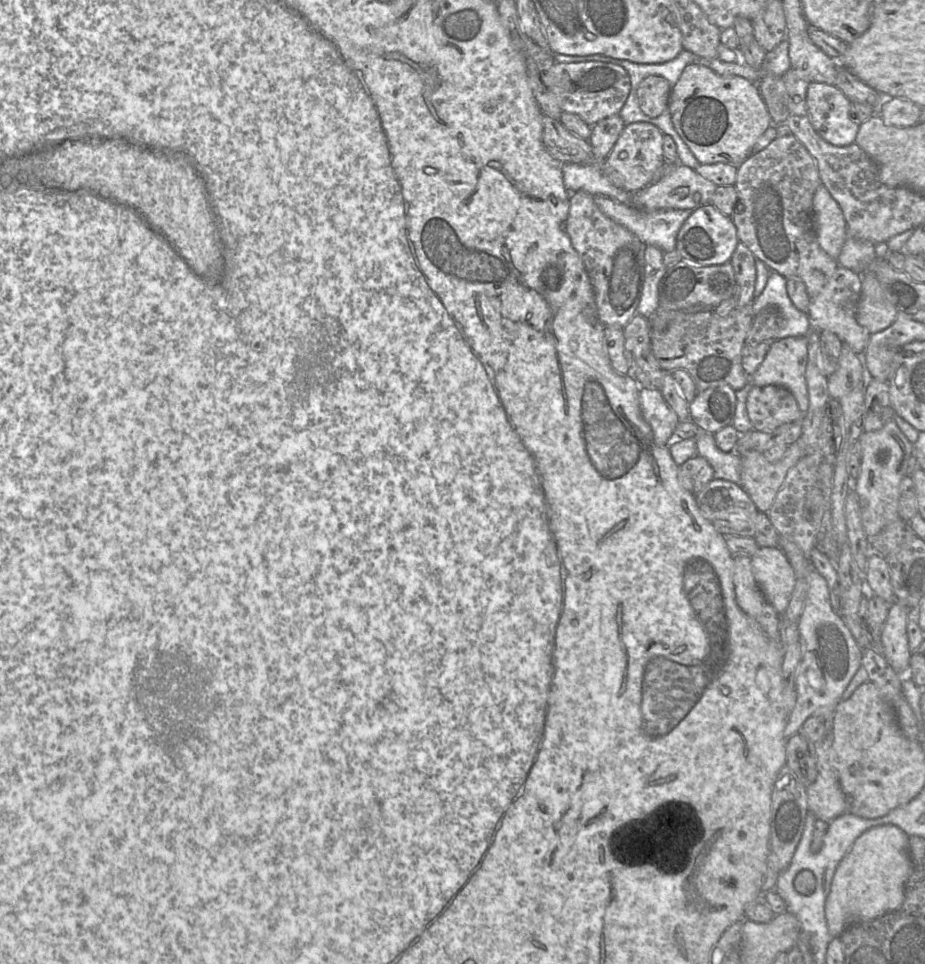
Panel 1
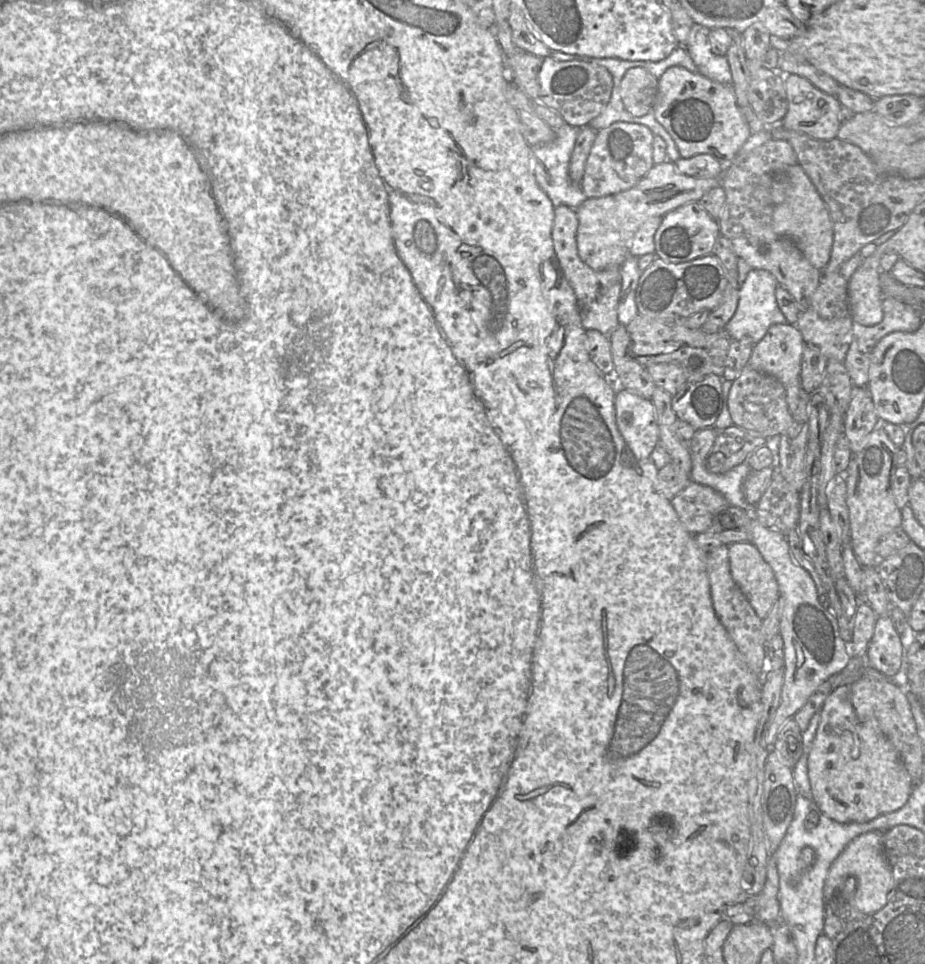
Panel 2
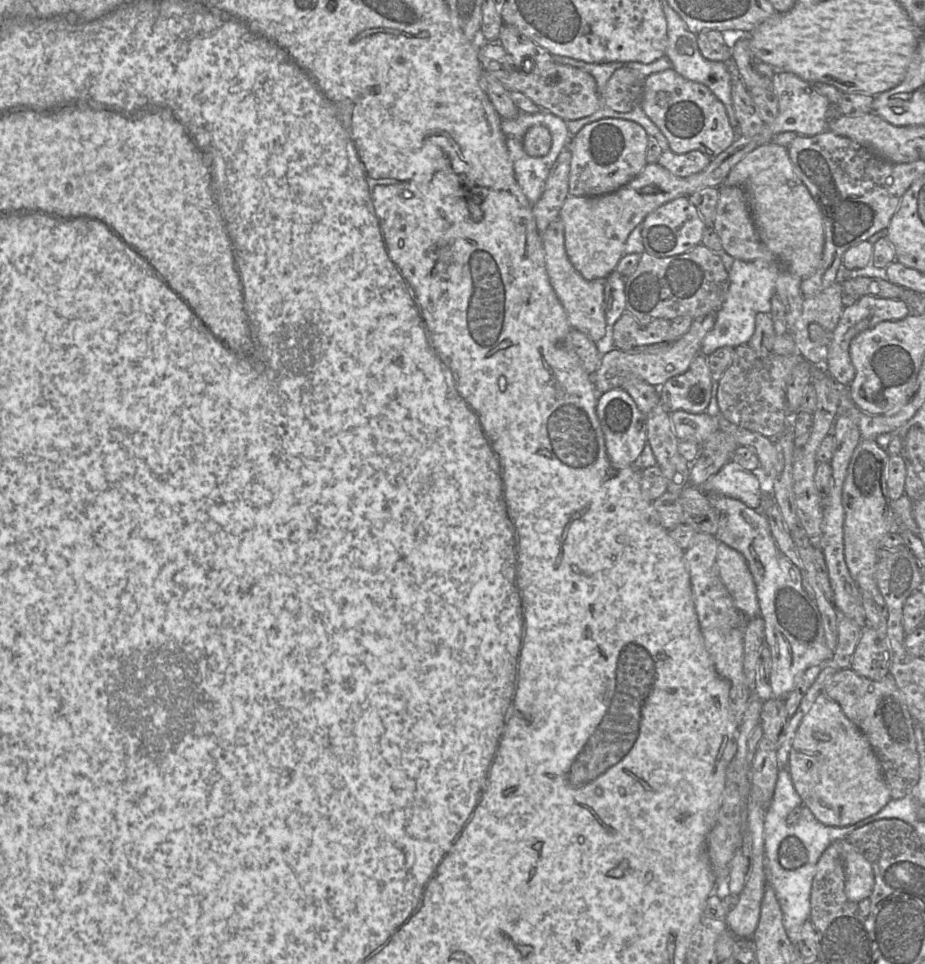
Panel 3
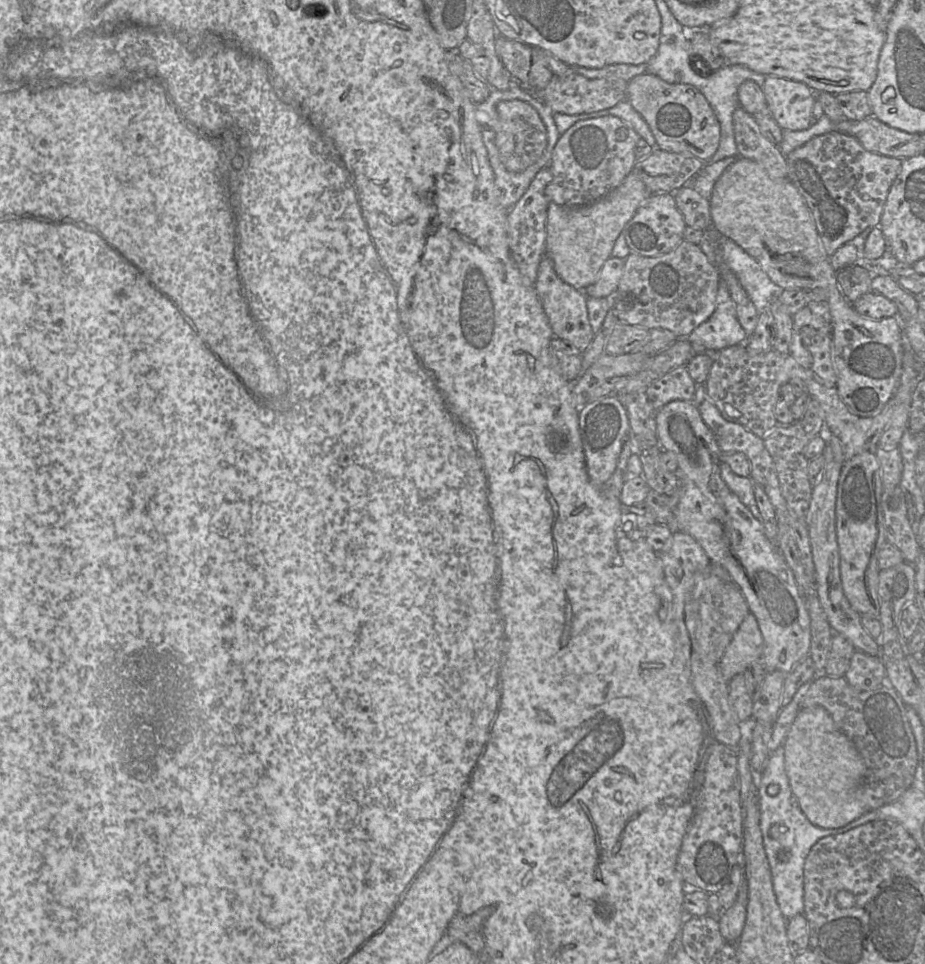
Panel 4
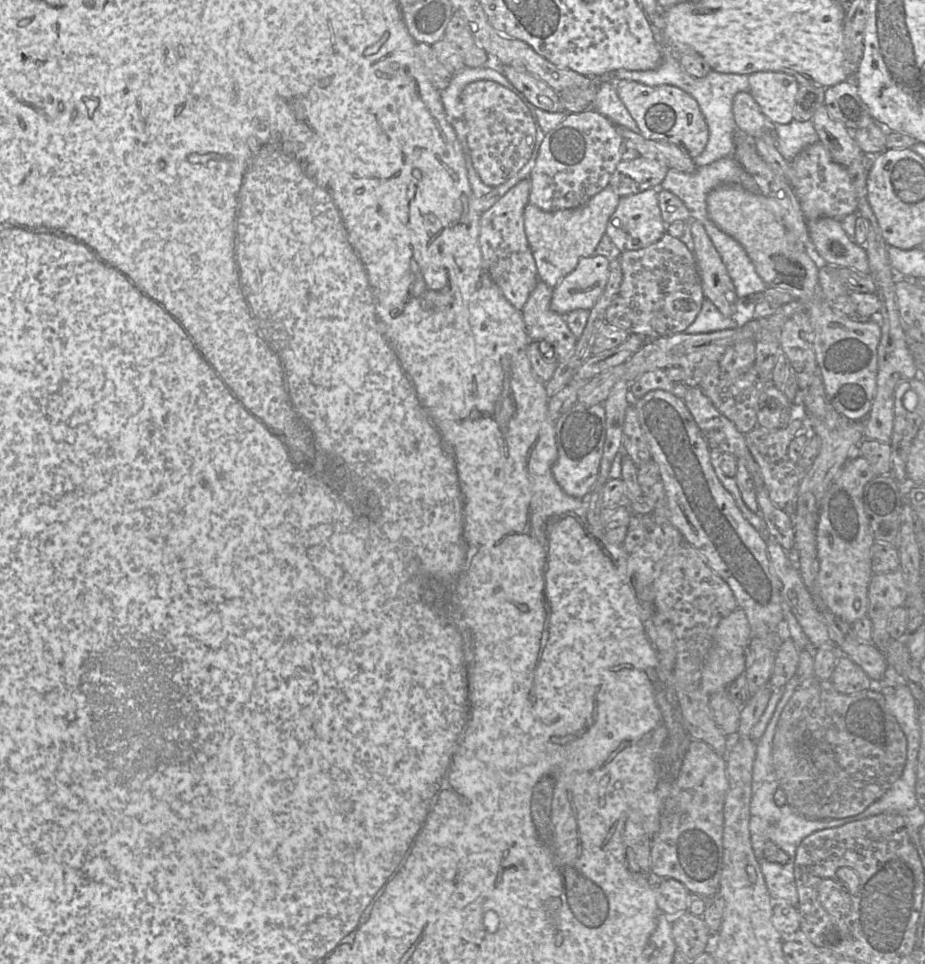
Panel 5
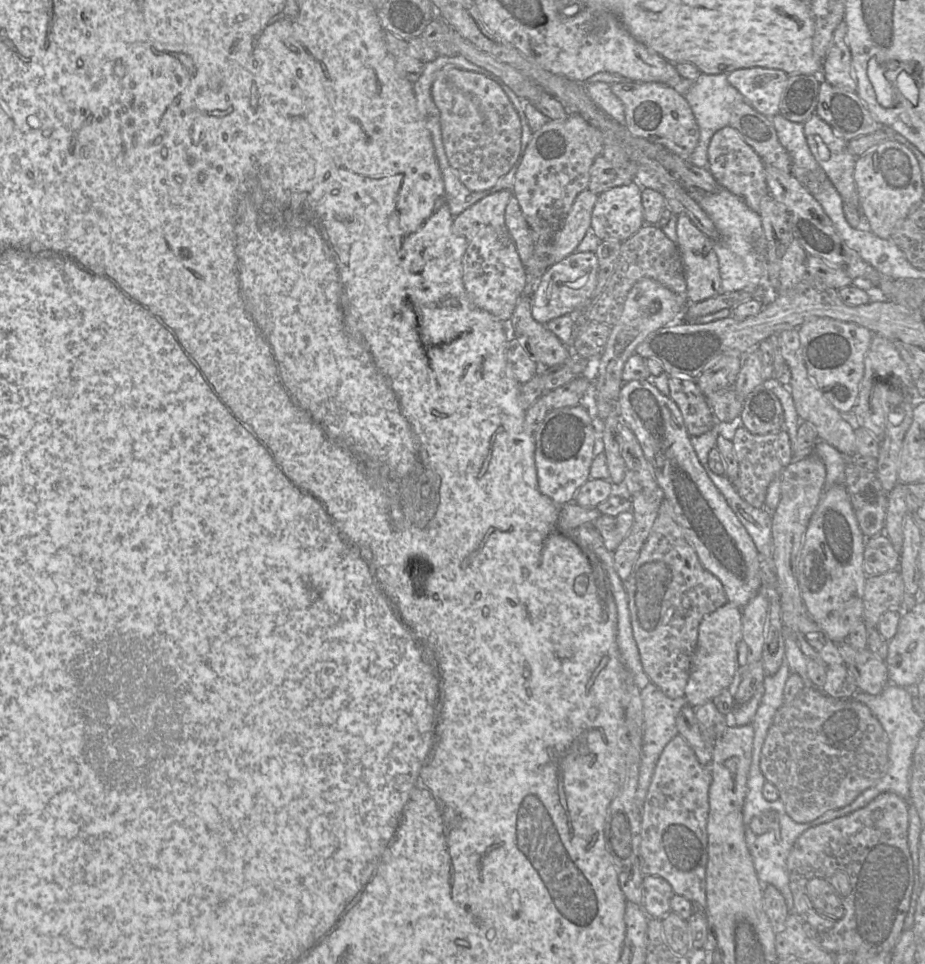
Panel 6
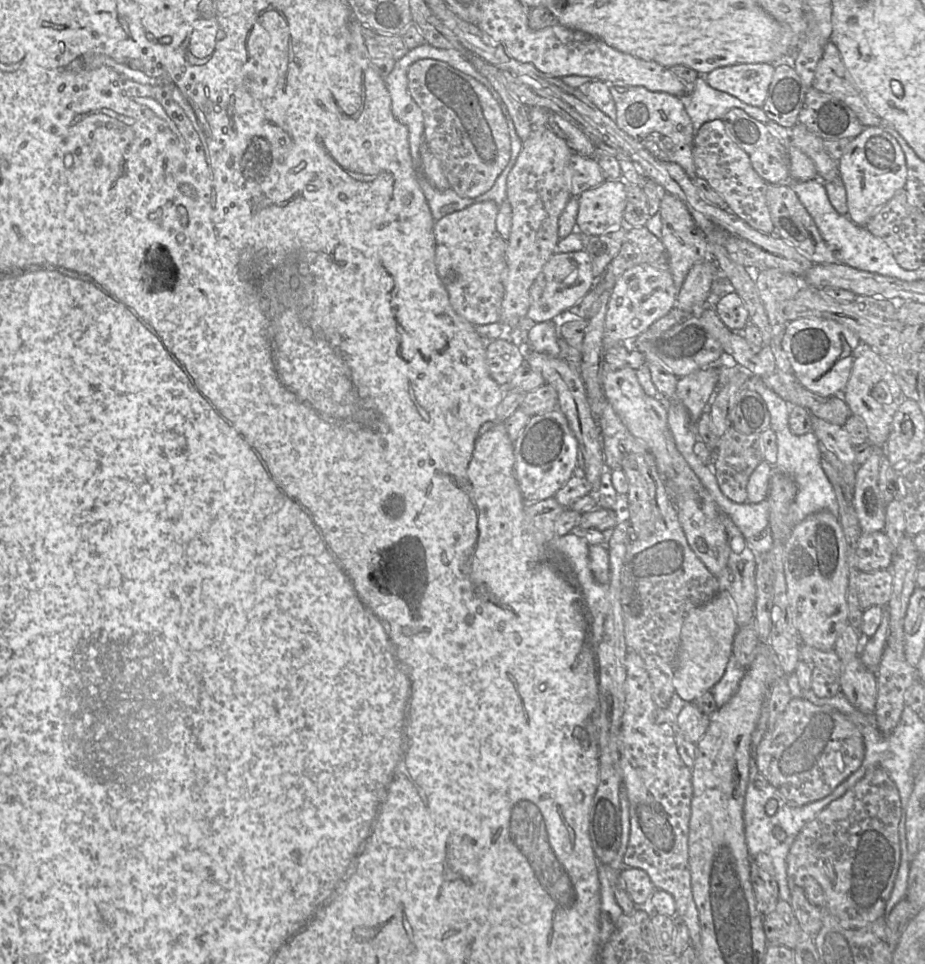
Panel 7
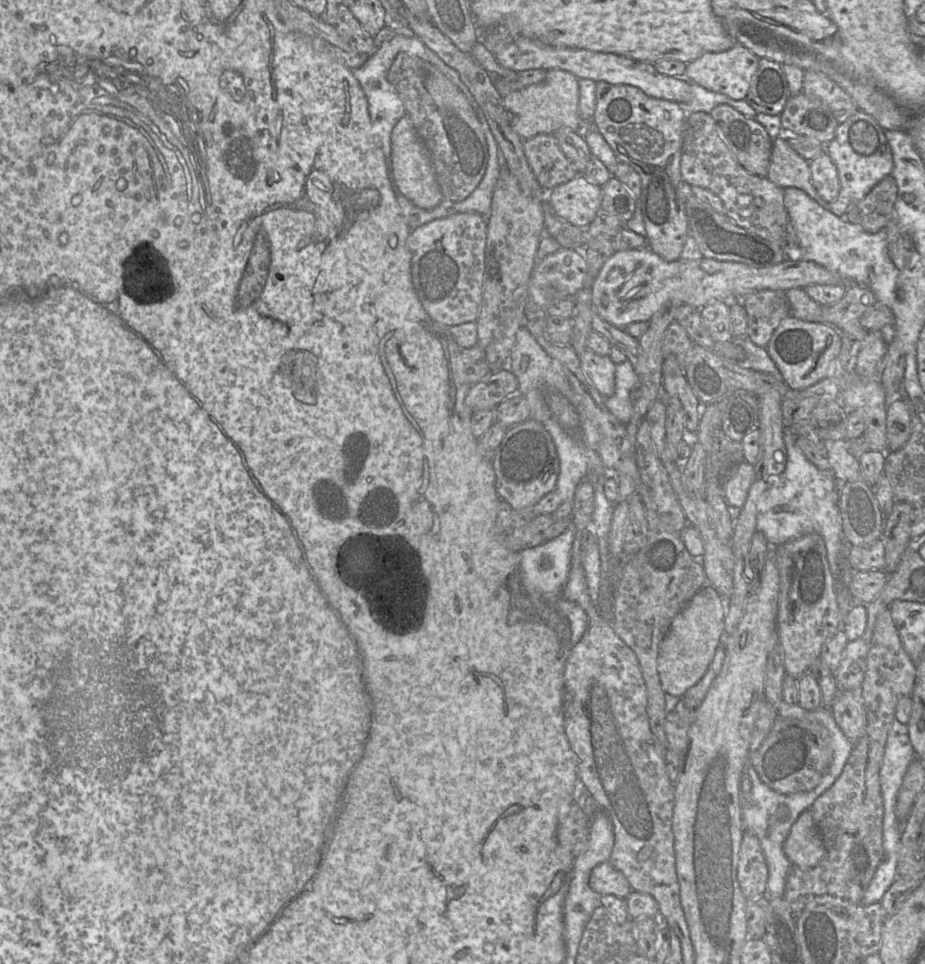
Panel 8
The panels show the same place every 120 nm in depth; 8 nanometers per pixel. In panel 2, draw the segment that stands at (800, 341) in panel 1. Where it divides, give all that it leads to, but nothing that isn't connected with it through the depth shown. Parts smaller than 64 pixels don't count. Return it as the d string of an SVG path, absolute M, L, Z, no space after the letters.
M773 324L765 336L753 346L748 363L752 369L773 376L784 385L788 408L792 415L797 410L803 393L800 385L800 372L805 346L803 336L795 325Z

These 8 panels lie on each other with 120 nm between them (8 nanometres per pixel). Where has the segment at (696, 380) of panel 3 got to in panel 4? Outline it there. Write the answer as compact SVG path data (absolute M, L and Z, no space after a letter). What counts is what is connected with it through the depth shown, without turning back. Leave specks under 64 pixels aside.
M685 366L672 369L645 390L649 402L659 409L674 400L695 402L697 384Z

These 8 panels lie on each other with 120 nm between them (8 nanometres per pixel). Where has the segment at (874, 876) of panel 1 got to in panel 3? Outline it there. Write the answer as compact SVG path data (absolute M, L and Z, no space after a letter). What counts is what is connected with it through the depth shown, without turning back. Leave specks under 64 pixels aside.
M850 852L845 859L845 892L852 901L869 897L874 887L871 864L859 852Z

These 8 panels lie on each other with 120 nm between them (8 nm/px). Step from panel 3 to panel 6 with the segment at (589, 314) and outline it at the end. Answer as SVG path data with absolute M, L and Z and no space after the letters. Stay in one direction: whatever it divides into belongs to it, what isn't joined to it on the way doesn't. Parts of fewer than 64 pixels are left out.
M532 295L520 298L509 323L510 329L513 329L513 337L541 367L562 365L571 358L572 350L545 324L534 320Z

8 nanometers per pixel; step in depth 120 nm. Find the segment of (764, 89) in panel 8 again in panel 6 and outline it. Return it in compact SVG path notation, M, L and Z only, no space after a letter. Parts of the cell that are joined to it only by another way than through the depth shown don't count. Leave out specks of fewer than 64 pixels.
M789 75L779 115L792 122L804 123L815 114L819 88L820 82L813 75Z

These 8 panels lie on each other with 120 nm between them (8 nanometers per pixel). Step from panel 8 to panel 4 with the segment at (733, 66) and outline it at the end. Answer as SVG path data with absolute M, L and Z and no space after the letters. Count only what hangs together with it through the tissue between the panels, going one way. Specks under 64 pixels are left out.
M766 76L762 90L769 112L783 130L805 130L815 122L817 94L803 82Z

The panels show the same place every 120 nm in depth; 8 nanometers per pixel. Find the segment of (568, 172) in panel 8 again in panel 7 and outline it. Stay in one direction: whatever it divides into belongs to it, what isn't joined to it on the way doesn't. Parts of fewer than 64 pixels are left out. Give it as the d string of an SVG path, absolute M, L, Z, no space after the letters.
M573 154L570 160L571 194L579 196L606 181L595 157L582 157Z

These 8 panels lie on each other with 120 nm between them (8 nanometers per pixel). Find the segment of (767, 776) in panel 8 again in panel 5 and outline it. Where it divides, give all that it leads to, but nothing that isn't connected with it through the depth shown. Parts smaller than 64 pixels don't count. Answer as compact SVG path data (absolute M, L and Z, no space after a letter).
M812 678L785 705L772 742L772 762L787 804L810 820L855 816L880 799L901 776L907 740L887 708L884 694L868 689L850 695L838 692L831 680Z

